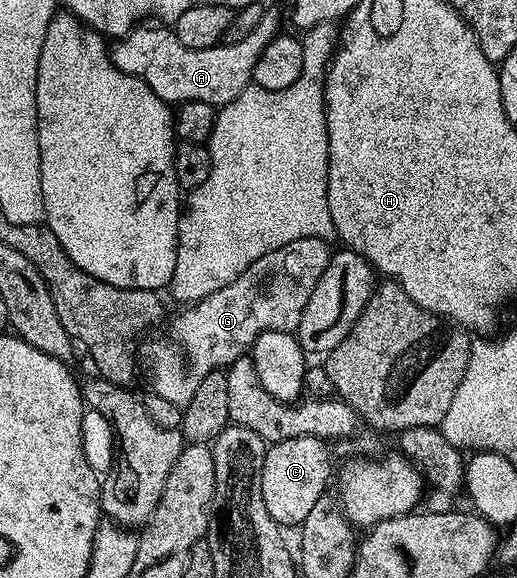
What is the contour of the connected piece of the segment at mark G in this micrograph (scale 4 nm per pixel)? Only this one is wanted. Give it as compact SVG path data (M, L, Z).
M322 239L293 241L273 253L265 253L237 281L225 285L199 303L182 308L183 312L171 323L171 339L183 350L187 363L179 351L163 343L147 347L147 371L151 374L150 390L173 405L186 408L197 392L199 382L210 371L230 367L233 361L244 358L263 331L298 332L301 313L309 301L309 293L317 285L325 265L331 260L332 248Z

